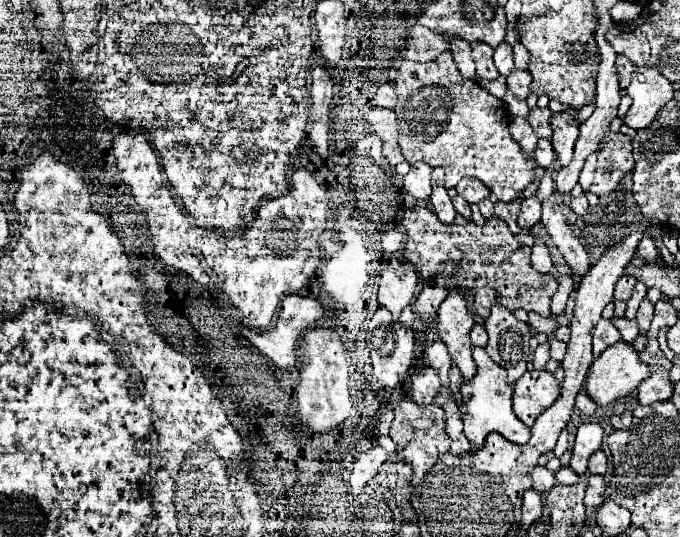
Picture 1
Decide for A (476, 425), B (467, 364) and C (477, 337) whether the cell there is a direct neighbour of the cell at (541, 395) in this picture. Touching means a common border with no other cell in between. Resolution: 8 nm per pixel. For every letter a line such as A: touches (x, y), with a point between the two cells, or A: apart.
A: touches (514, 411)
B: apart
C: apart

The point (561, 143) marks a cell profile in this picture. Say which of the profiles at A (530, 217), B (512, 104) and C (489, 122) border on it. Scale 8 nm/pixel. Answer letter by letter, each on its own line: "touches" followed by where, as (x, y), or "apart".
A: apart
B: apart
C: apart

